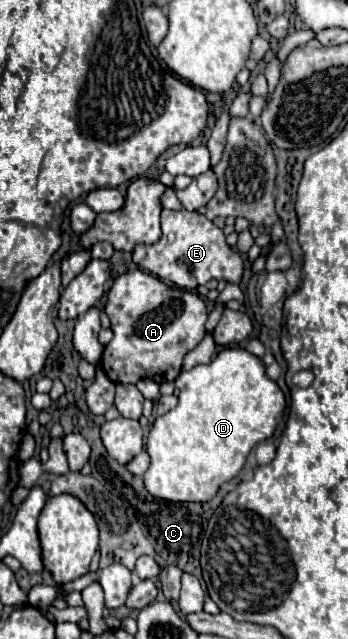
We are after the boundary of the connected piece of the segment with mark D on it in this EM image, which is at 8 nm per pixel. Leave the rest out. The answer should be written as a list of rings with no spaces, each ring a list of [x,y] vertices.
[[[243,348],[221,350],[211,364],[195,366],[189,372],[183,370],[177,376],[175,386],[179,388],[179,404],[171,412],[157,416],[151,426],[147,438],[151,466],[143,474],[143,482],[147,492],[161,500],[209,502],[215,498],[223,482],[229,482],[239,474],[251,448],[273,434],[277,426],[277,416],[283,416],[285,396],[279,386],[267,378],[263,362]]]

